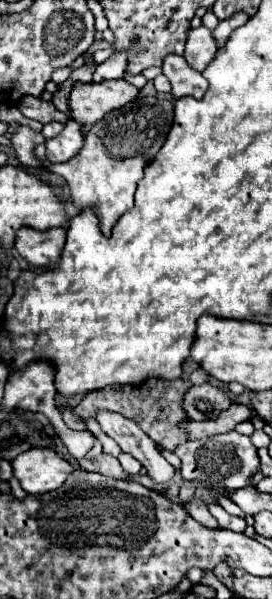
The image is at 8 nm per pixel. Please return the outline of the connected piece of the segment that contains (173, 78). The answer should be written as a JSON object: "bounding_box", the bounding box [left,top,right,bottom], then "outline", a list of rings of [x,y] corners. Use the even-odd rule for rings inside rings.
{"bounding_box":[162,54,208,100],"outline":[[[170,54],[164,58],[162,74],[170,80],[174,98],[194,96],[196,100],[200,100],[208,88],[206,78],[198,70],[190,68],[184,56],[178,56],[178,54]]]}

